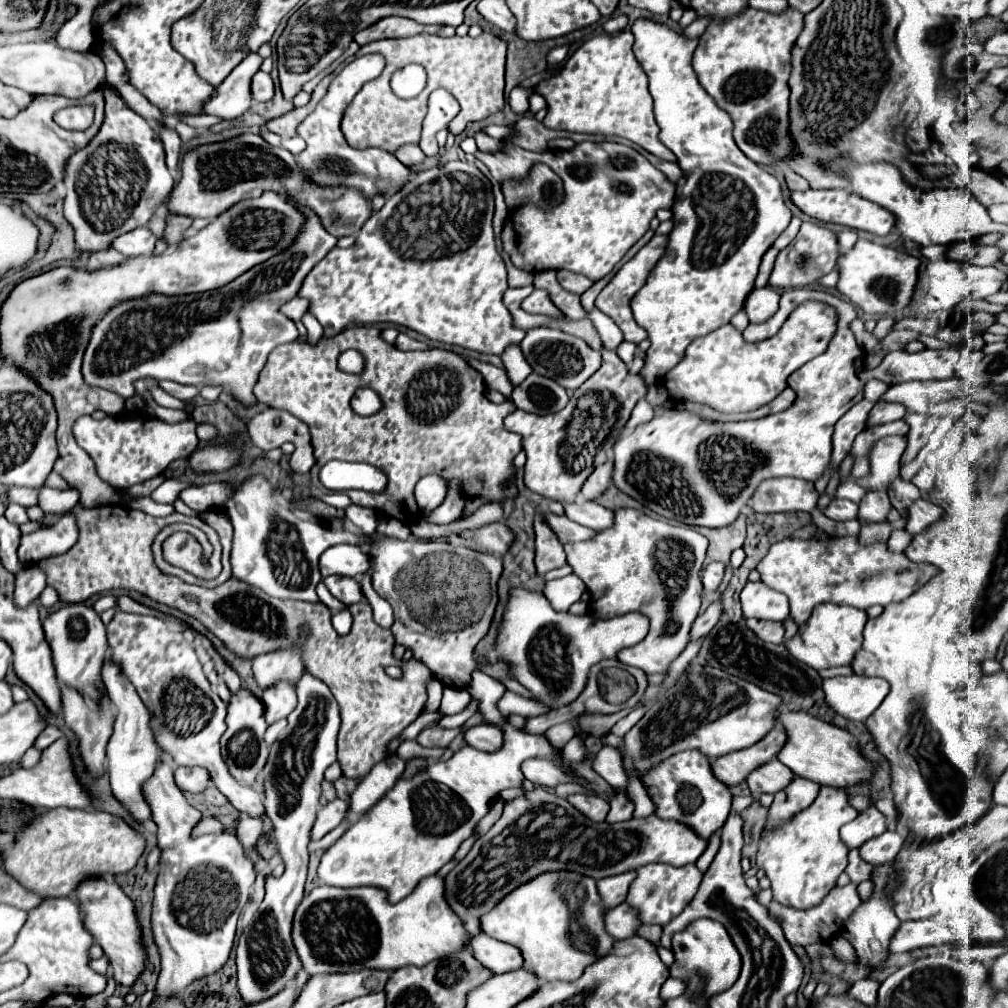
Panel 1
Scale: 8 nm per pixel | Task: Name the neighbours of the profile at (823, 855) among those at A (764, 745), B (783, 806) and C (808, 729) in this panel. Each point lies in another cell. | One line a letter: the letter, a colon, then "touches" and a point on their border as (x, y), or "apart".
A: apart
B: touches (797, 812)
C: touches (835, 787)

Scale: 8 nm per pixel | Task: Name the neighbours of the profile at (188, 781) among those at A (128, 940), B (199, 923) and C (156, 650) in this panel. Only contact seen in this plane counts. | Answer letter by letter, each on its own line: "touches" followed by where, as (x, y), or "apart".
A: apart
B: touches (175, 781)
C: touches (198, 766)

